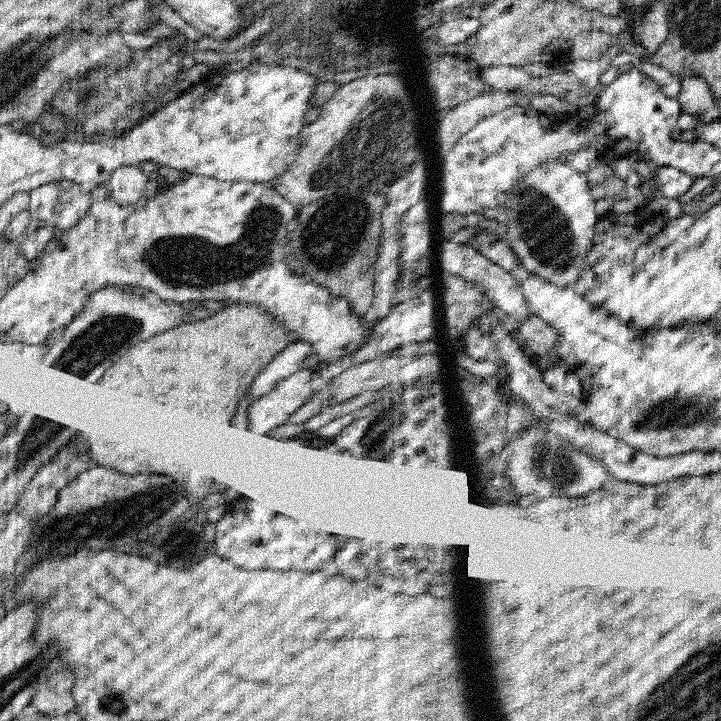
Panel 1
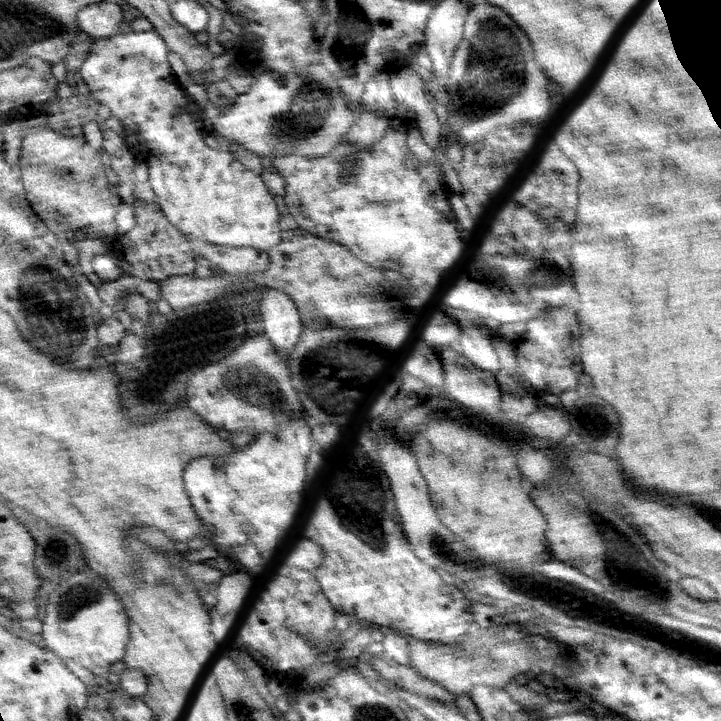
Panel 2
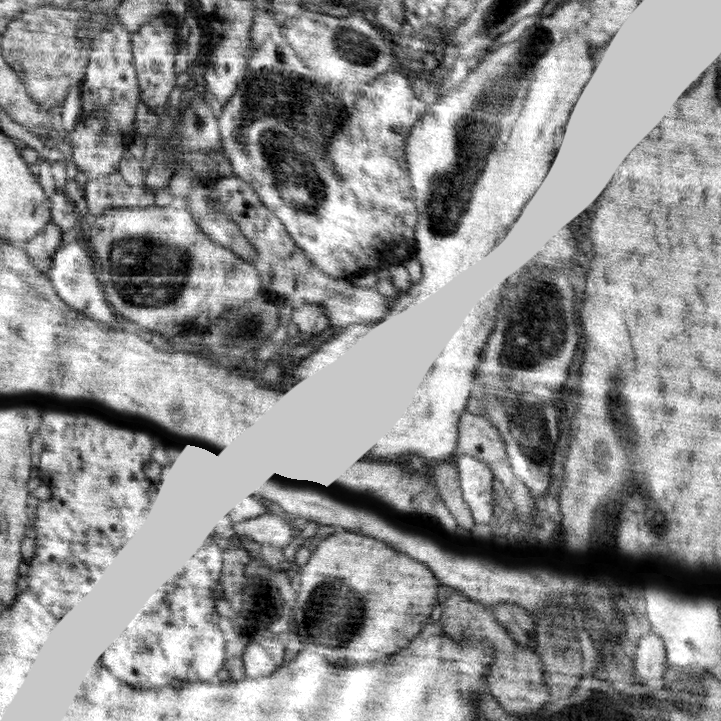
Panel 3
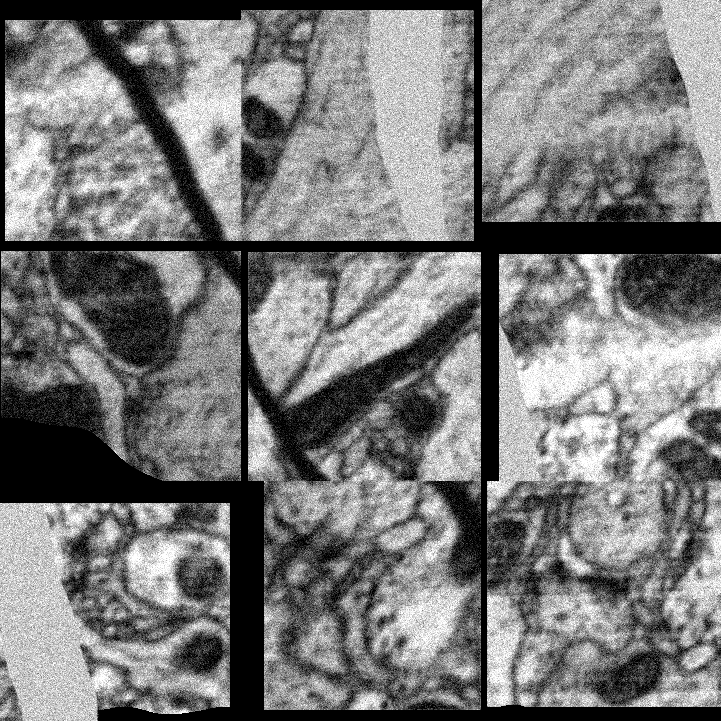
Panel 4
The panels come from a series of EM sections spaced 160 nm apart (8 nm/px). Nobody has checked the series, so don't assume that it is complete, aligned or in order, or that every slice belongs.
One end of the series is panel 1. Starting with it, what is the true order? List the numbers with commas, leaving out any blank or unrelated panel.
1, 2, 4, 3

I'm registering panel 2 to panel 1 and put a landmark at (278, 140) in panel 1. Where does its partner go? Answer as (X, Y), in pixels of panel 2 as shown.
(254, 471)

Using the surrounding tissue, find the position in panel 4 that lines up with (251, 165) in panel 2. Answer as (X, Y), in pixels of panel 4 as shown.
(113, 507)

